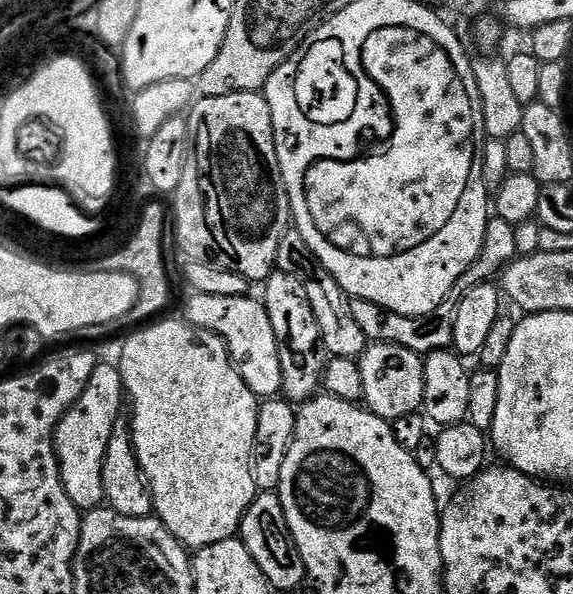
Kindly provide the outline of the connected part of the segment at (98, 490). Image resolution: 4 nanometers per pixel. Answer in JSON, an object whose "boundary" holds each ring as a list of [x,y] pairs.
{"boundary":[[[99,362],[92,369],[92,377],[88,377],[88,385],[84,385],[84,393],[80,393],[80,397],[64,413],[54,430],[54,453],[58,457],[58,472],[64,493],[68,493],[68,501],[72,501],[79,512],[97,511],[103,506],[106,498],[102,480],[104,453],[108,449],[114,427],[120,421],[118,410],[121,407],[123,410],[122,374],[113,362]]]}

